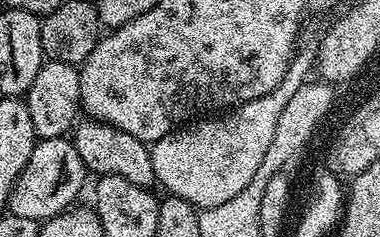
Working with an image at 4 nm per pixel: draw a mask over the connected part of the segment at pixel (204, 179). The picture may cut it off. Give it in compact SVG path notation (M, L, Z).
M310 22L302 27L301 41L294 51L291 66L273 92L226 112L192 120L154 142L150 151L155 181L167 189L168 195L189 200L189 204L198 211L208 210L217 208L217 204L225 204L225 200L237 196L237 192L241 192L241 188L253 180L273 140L281 108L289 104L297 88L305 85L316 69L325 26L324 23Z

